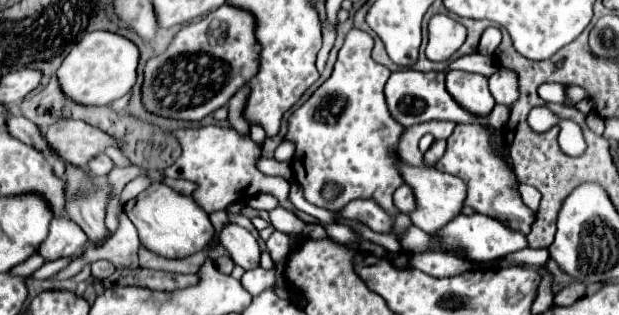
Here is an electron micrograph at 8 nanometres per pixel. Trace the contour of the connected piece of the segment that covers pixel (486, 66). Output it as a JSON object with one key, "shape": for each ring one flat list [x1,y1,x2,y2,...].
{"shape":[[472,53,472,55,464,55,456,61,452,61,446,71,452,71,452,69,462,69,462,71,470,71,470,73,480,73,480,75,486,75,490,77,492,73,496,73,496,65,494,65,494,59,490,55,480,55,480,53]]}

